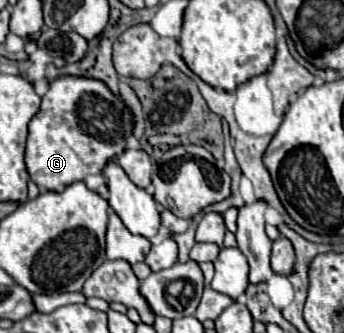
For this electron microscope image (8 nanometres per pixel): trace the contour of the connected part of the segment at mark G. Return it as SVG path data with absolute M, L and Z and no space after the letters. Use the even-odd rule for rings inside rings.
M60 75L50 81L46 95L42 97L40 111L28 123L28 145L26 145L26 167L30 179L38 187L46 187L48 191L62 191L74 181L86 179L86 175L100 173L106 163L116 161L116 157L126 149L126 137L134 129L134 115L126 109L126 103L120 95L112 93L108 85L100 79L90 77L74 77Z

